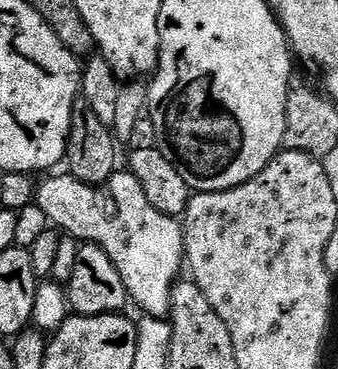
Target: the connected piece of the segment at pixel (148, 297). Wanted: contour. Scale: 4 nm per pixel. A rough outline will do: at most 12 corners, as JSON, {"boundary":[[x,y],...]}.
{"boundary":[[70,173],[38,184],[64,236],[117,265],[144,316],[170,316],[183,224],[139,176]]}

